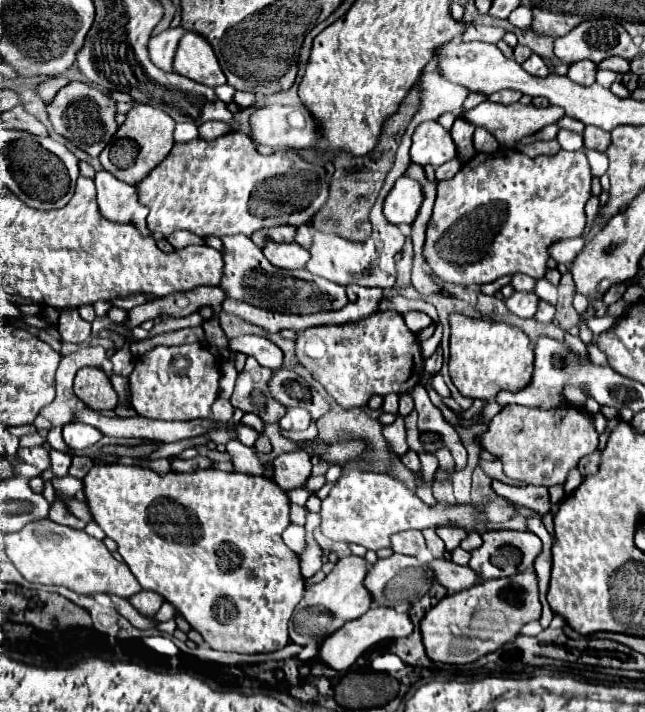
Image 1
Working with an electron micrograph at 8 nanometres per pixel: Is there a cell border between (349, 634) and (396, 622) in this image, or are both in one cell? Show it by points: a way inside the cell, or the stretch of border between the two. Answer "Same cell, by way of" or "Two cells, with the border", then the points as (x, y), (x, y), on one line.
Same cell, by way of (360, 632)

